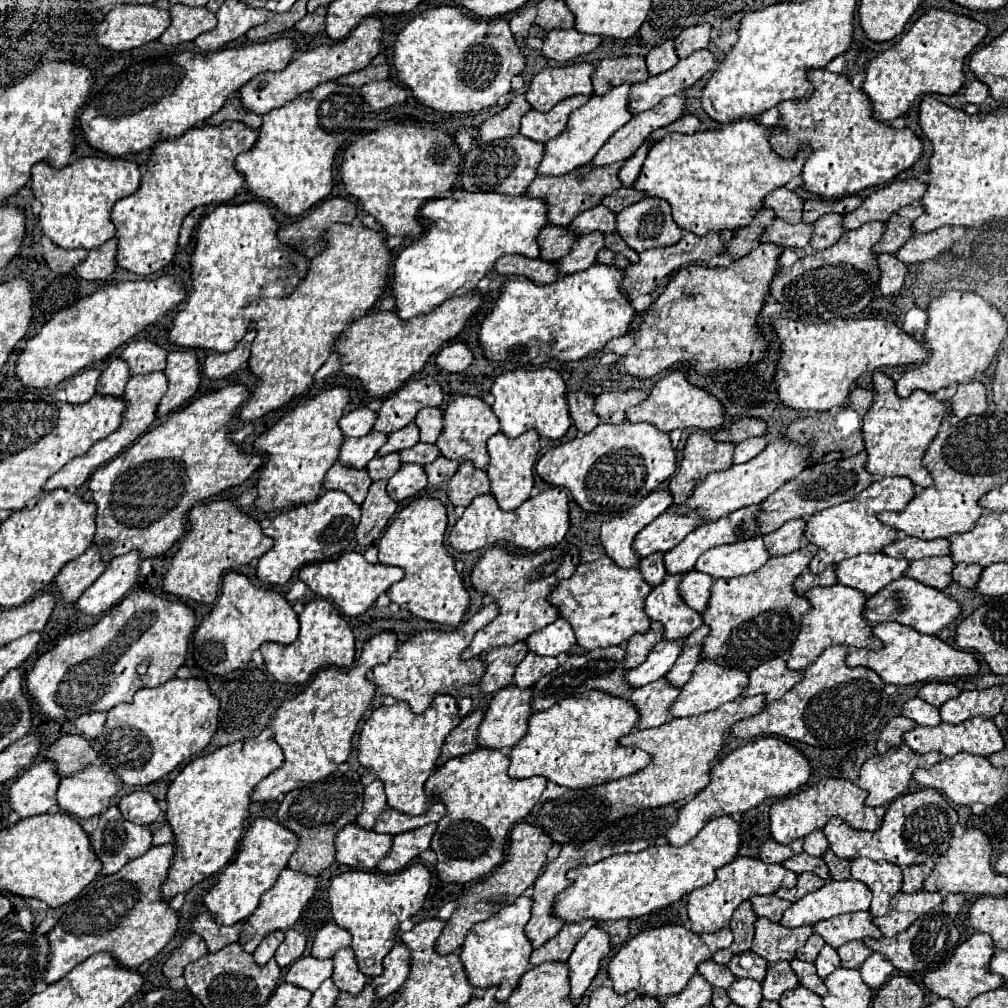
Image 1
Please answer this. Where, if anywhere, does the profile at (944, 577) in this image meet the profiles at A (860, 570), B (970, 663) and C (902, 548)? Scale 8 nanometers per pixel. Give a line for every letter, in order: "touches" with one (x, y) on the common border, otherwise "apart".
A: touches (905, 569)
B: apart
C: touches (928, 557)

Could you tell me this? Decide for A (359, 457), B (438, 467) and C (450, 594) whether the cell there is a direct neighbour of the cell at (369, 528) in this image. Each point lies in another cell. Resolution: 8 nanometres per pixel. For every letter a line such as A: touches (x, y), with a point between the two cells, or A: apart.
A: apart
B: apart
C: touches (385, 530)

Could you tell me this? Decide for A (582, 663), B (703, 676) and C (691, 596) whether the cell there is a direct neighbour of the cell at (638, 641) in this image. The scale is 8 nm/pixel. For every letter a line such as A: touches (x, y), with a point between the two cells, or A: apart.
A: touches (624, 660)
B: apart
C: apart

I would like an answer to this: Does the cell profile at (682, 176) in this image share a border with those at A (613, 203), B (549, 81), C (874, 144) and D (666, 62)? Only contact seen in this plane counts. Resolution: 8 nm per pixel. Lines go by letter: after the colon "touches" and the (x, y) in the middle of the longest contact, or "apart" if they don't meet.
A: touches (639, 190)
B: apart
C: touches (791, 158)
D: apart

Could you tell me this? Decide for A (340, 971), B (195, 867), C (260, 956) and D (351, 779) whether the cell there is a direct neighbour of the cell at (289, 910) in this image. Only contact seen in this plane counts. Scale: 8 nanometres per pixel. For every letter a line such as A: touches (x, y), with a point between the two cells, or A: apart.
A: apart
B: apart
C: touches (265, 937)
D: touches (301, 872)

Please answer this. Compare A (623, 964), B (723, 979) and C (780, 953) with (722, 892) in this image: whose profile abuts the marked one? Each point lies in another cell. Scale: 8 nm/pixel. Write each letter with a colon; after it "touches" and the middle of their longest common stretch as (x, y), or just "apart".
A: touches (706, 932)
B: apart
C: apart

